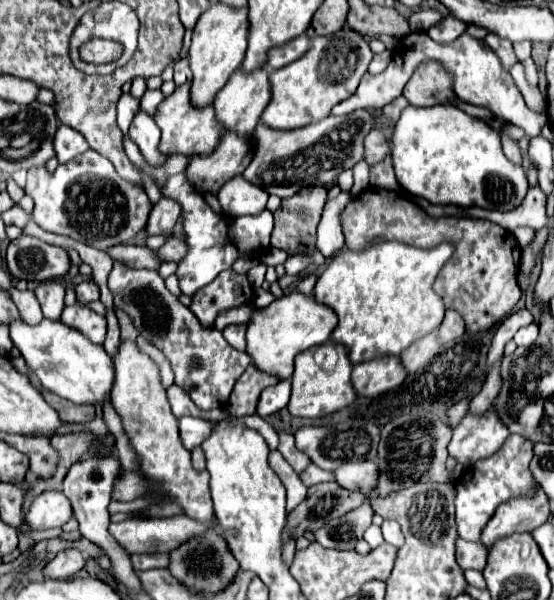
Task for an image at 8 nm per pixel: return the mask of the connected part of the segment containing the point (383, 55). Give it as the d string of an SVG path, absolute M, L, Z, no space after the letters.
M384 50L384 52L380 52L380 54L374 54L368 72L372 72L372 74L382 72L382 70L390 64L390 60L392 60L392 52L390 52L390 50Z

